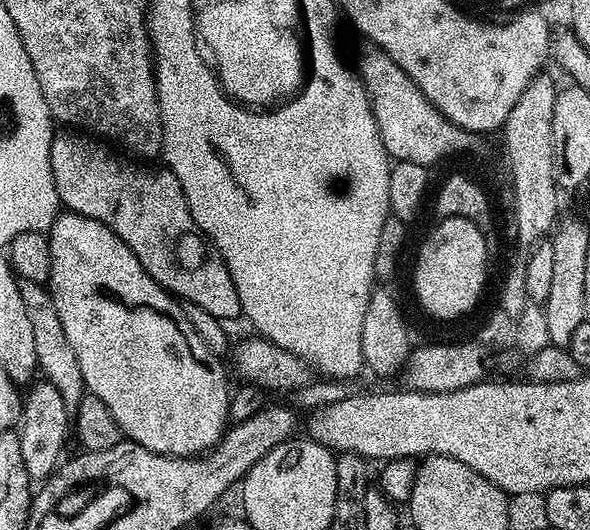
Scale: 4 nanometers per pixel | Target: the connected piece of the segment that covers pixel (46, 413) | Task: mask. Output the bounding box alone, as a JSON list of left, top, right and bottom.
[17,380,73,484]

